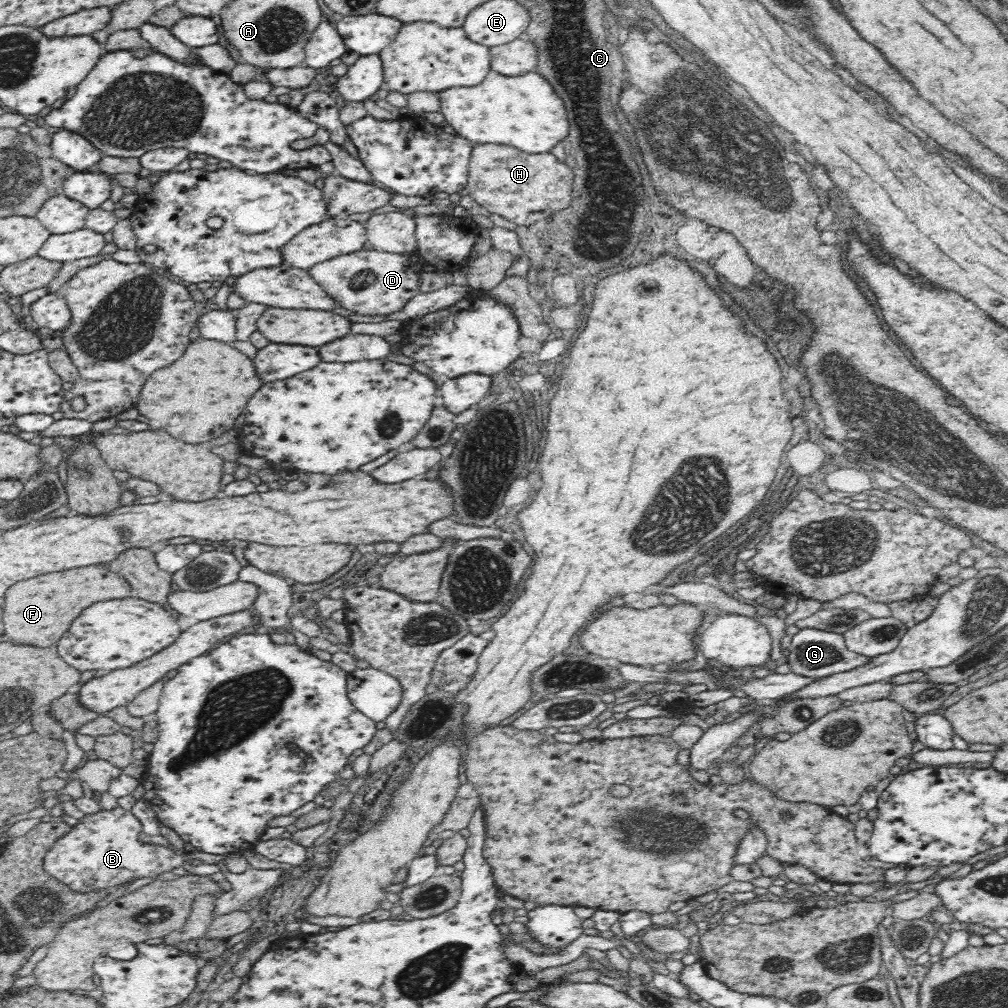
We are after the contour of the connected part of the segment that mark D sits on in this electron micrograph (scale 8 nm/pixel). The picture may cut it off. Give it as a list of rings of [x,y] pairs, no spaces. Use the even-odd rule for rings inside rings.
[[[362,249],[316,264],[308,272],[338,307],[358,316],[396,314],[421,293],[422,271],[416,271],[406,254]]]

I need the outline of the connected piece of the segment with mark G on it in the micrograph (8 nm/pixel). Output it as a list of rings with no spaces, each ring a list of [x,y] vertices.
[[[802,628],[792,637],[787,663],[792,673],[810,679],[825,678],[866,664],[870,658],[851,652],[843,635],[816,628]]]

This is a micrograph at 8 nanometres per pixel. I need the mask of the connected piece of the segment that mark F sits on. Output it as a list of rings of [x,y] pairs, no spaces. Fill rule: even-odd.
[[[90,565],[88,568],[76,568],[76,570],[68,570],[68,572],[54,572],[54,574],[48,574],[48,576],[38,576],[38,578],[32,578],[32,580],[18,582],[6,592],[6,604],[3,606],[3,610],[6,612],[4,628],[8,630],[6,636],[14,644],[28,644],[28,646],[38,648],[52,646],[64,636],[64,632],[72,626],[72,622],[76,620],[76,616],[82,614],[84,608],[88,608],[88,606],[92,606],[100,600],[130,598],[132,589],[128,580],[124,579],[121,574],[112,572],[110,568],[106,570],[105,565]]]

